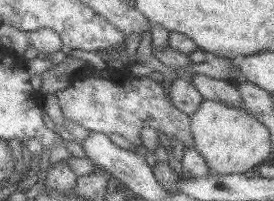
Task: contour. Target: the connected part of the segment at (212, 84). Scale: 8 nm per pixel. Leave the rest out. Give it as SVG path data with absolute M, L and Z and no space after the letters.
M193 74L189 81L203 99L217 100L233 107L243 108L239 92L230 82L205 74Z

